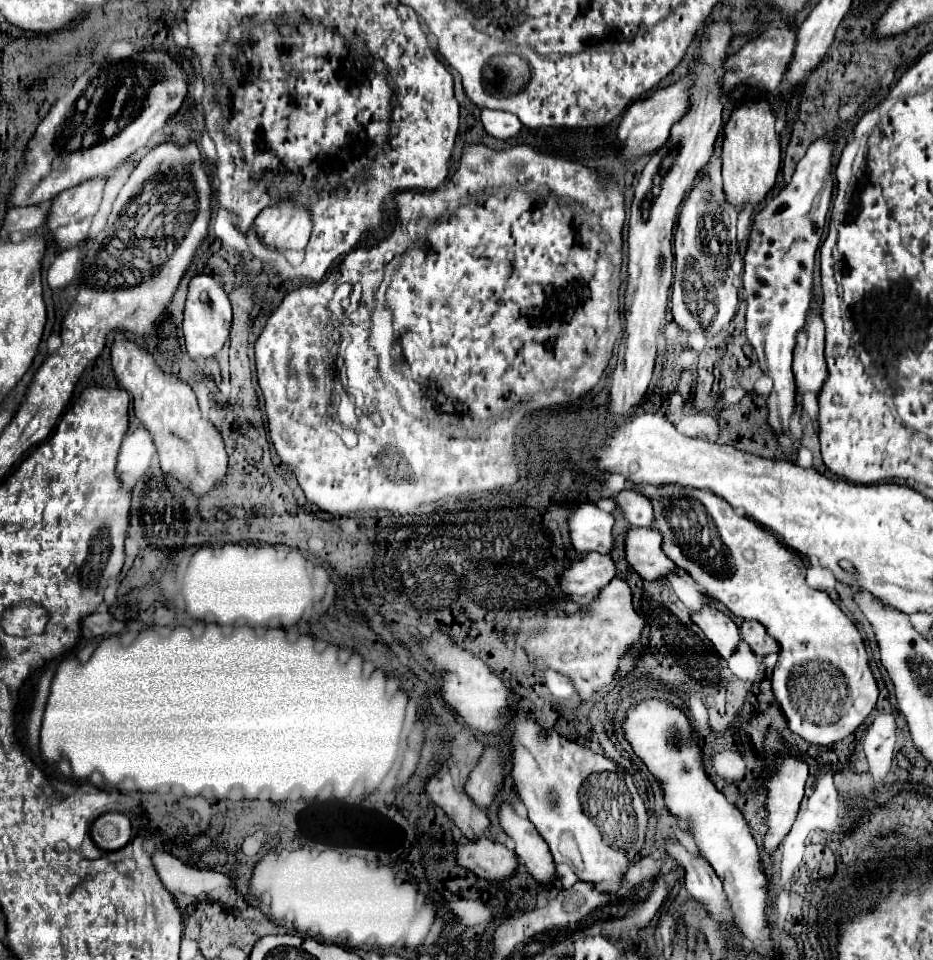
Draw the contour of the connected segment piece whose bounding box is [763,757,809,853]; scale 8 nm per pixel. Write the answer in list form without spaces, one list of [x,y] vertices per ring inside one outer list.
[[[783,757],[777,761],[777,771],[767,779],[767,825],[769,831],[763,839],[765,851],[773,853],[781,839],[789,833],[799,803],[803,797],[803,787],[807,781],[807,765],[793,757]]]

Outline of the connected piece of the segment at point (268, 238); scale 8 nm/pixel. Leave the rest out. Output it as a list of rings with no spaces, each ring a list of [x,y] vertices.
[[[295,199],[265,207],[255,219],[255,231],[261,241],[279,249],[305,249],[311,229],[311,209]]]

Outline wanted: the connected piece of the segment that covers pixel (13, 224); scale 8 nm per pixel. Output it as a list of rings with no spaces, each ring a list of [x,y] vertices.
[[[29,205],[29,207],[13,207],[9,209],[9,213],[5,215],[3,221],[3,231],[5,233],[27,233],[27,231],[35,231],[39,229],[45,219],[47,219],[45,205]]]

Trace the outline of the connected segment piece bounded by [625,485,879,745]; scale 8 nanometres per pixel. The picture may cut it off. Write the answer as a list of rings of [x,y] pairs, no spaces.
[[[649,485],[643,489],[643,493],[655,503],[659,531],[645,527],[633,527],[627,531],[625,549],[629,565],[647,581],[661,581],[667,575],[675,573],[679,567],[685,569],[715,601],[725,605],[733,615],[759,621],[767,633],[779,641],[781,651],[779,661],[773,669],[773,693],[787,719],[787,727],[795,735],[815,745],[833,745],[853,735],[873,711],[879,689],[867,665],[863,637],[857,627],[845,617],[845,613],[829,599],[825,591],[815,591],[805,585],[807,563],[797,553],[783,547],[771,531],[759,527],[755,521],[743,515],[737,515],[731,505],[707,489]]]

